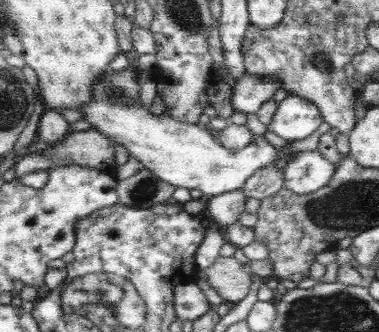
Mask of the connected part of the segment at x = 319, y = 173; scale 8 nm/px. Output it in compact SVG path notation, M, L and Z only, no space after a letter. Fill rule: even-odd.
M317 149L300 151L285 163L283 188L307 195L325 187L333 173L334 165Z

